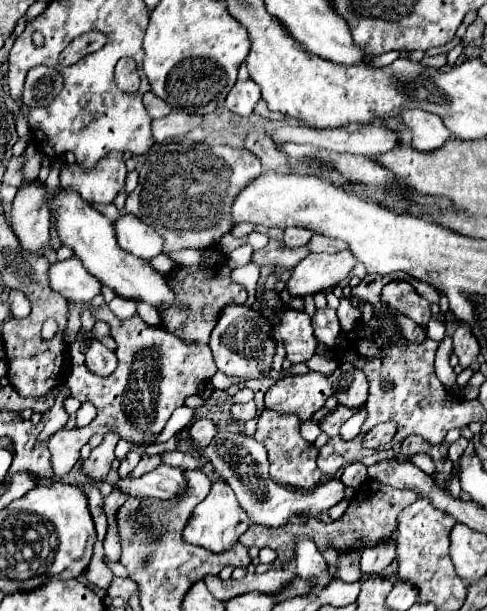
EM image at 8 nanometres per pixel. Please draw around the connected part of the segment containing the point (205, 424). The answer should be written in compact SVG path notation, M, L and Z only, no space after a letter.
M197 418L188 431L191 438L198 445L199 455L202 454L205 447L217 433L214 423L206 418Z

